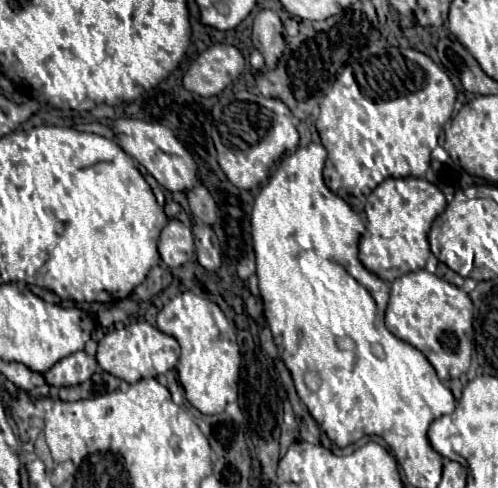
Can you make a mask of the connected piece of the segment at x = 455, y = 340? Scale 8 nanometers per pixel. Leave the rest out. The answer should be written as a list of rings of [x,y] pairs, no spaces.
[[[428,270],[408,272],[390,286],[390,302],[386,310],[386,328],[400,340],[418,348],[434,366],[442,382],[458,378],[471,364],[473,304],[462,288],[430,274]]]

